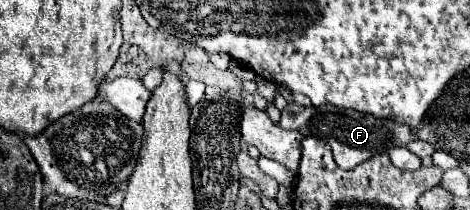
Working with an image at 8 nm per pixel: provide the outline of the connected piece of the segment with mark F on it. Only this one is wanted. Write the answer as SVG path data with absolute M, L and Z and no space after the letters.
M297 102L287 104L287 108L281 112L281 126L287 130L299 130L303 136L317 136L331 144L333 154L337 158L337 164L345 170L355 168L357 164L365 162L373 154L389 152L397 146L407 146L411 140L417 138L417 130L409 128L405 124L397 124L385 118L373 118L371 114L361 114L357 110L341 110L337 106L299 106Z

